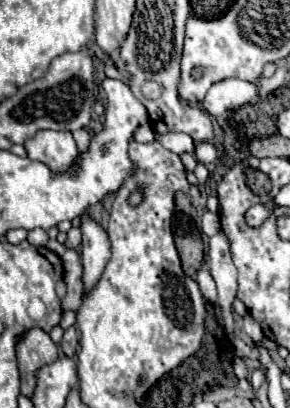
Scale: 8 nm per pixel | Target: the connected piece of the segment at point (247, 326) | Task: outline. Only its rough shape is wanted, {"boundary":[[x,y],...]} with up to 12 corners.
{"boundary":[[252,316],[244,318],[246,334],[258,344],[264,334]]}

